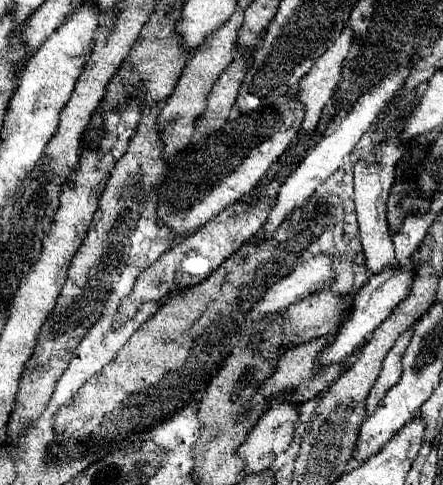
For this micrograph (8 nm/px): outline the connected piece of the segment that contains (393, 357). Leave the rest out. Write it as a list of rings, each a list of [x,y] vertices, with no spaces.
[[[411,330],[403,332],[403,334],[397,338],[395,346],[389,350],[387,358],[383,360],[383,368],[381,368],[381,372],[379,372],[379,378],[375,380],[375,384],[373,384],[373,388],[369,390],[369,396],[367,396],[367,404],[365,404],[367,416],[377,408],[377,404],[379,404],[379,400],[385,396],[385,392],[387,392],[393,384],[399,382],[399,378],[401,378],[401,356],[403,356],[403,352],[405,352],[409,340],[411,340],[411,334],[413,334]]]

